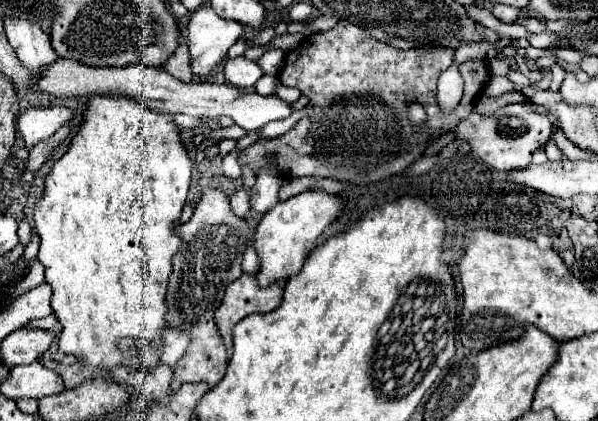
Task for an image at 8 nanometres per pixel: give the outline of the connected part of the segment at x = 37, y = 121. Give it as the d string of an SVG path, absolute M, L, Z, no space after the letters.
M50 106L50 108L28 108L18 116L18 134L20 138L32 146L48 136L52 136L62 124L72 120L74 114L66 106Z

